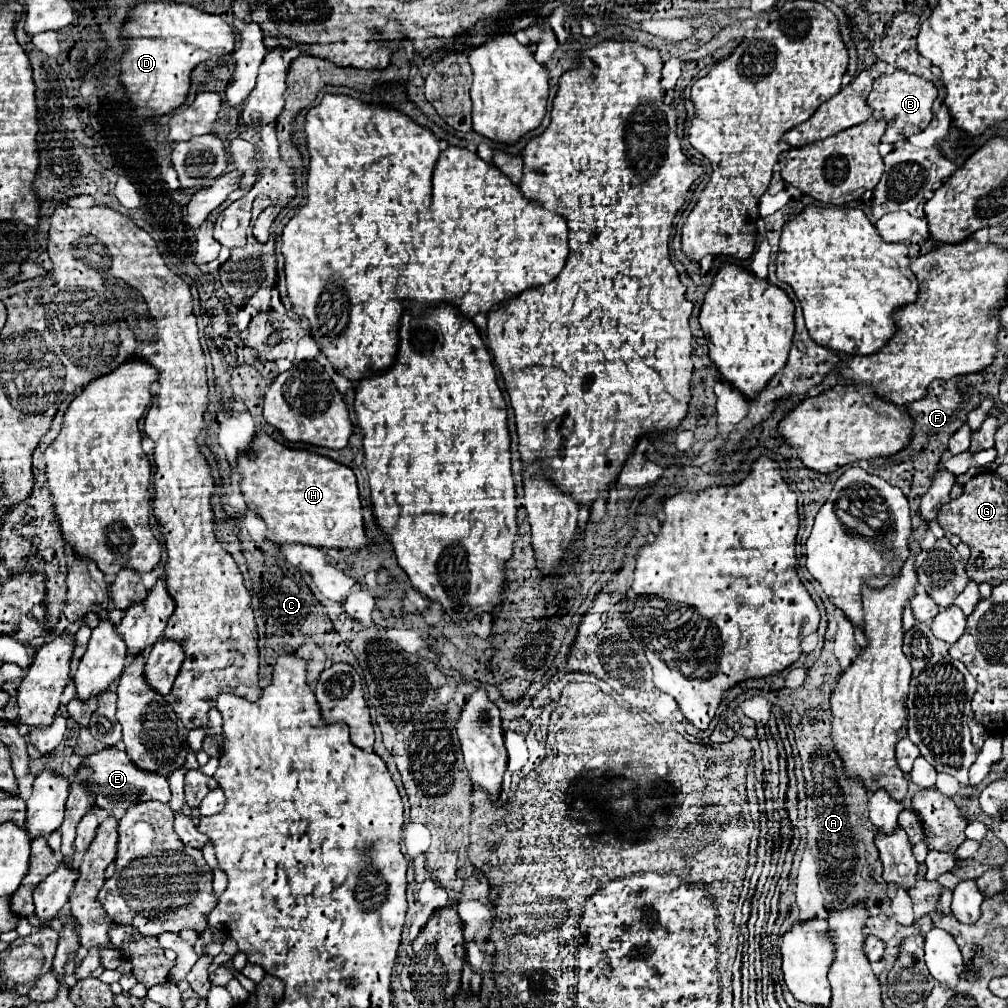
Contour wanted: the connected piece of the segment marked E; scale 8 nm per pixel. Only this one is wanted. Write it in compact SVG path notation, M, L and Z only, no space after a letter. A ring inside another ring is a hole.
M104 748L96 754L84 756L82 764L84 768L92 770L92 776L88 778L88 786L94 794L94 804L104 808L104 810L114 810L114 808L130 808L138 802L146 802L146 800L158 800L158 802L170 802L170 788L168 788L168 780L160 774L152 774L152 772L144 772L140 768L136 768L128 754L118 750L118 748Z

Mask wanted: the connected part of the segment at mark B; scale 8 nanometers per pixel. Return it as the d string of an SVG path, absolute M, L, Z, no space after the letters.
M894 70L892 74L878 76L874 80L874 86L872 86L872 92L868 94L866 104L874 110L876 120L882 118L888 124L888 128L882 136L882 142L894 144L898 140L904 140L912 134L922 132L932 120L932 104L934 104L936 96L938 96L938 90L932 82L928 82L920 76L908 74L904 70Z

